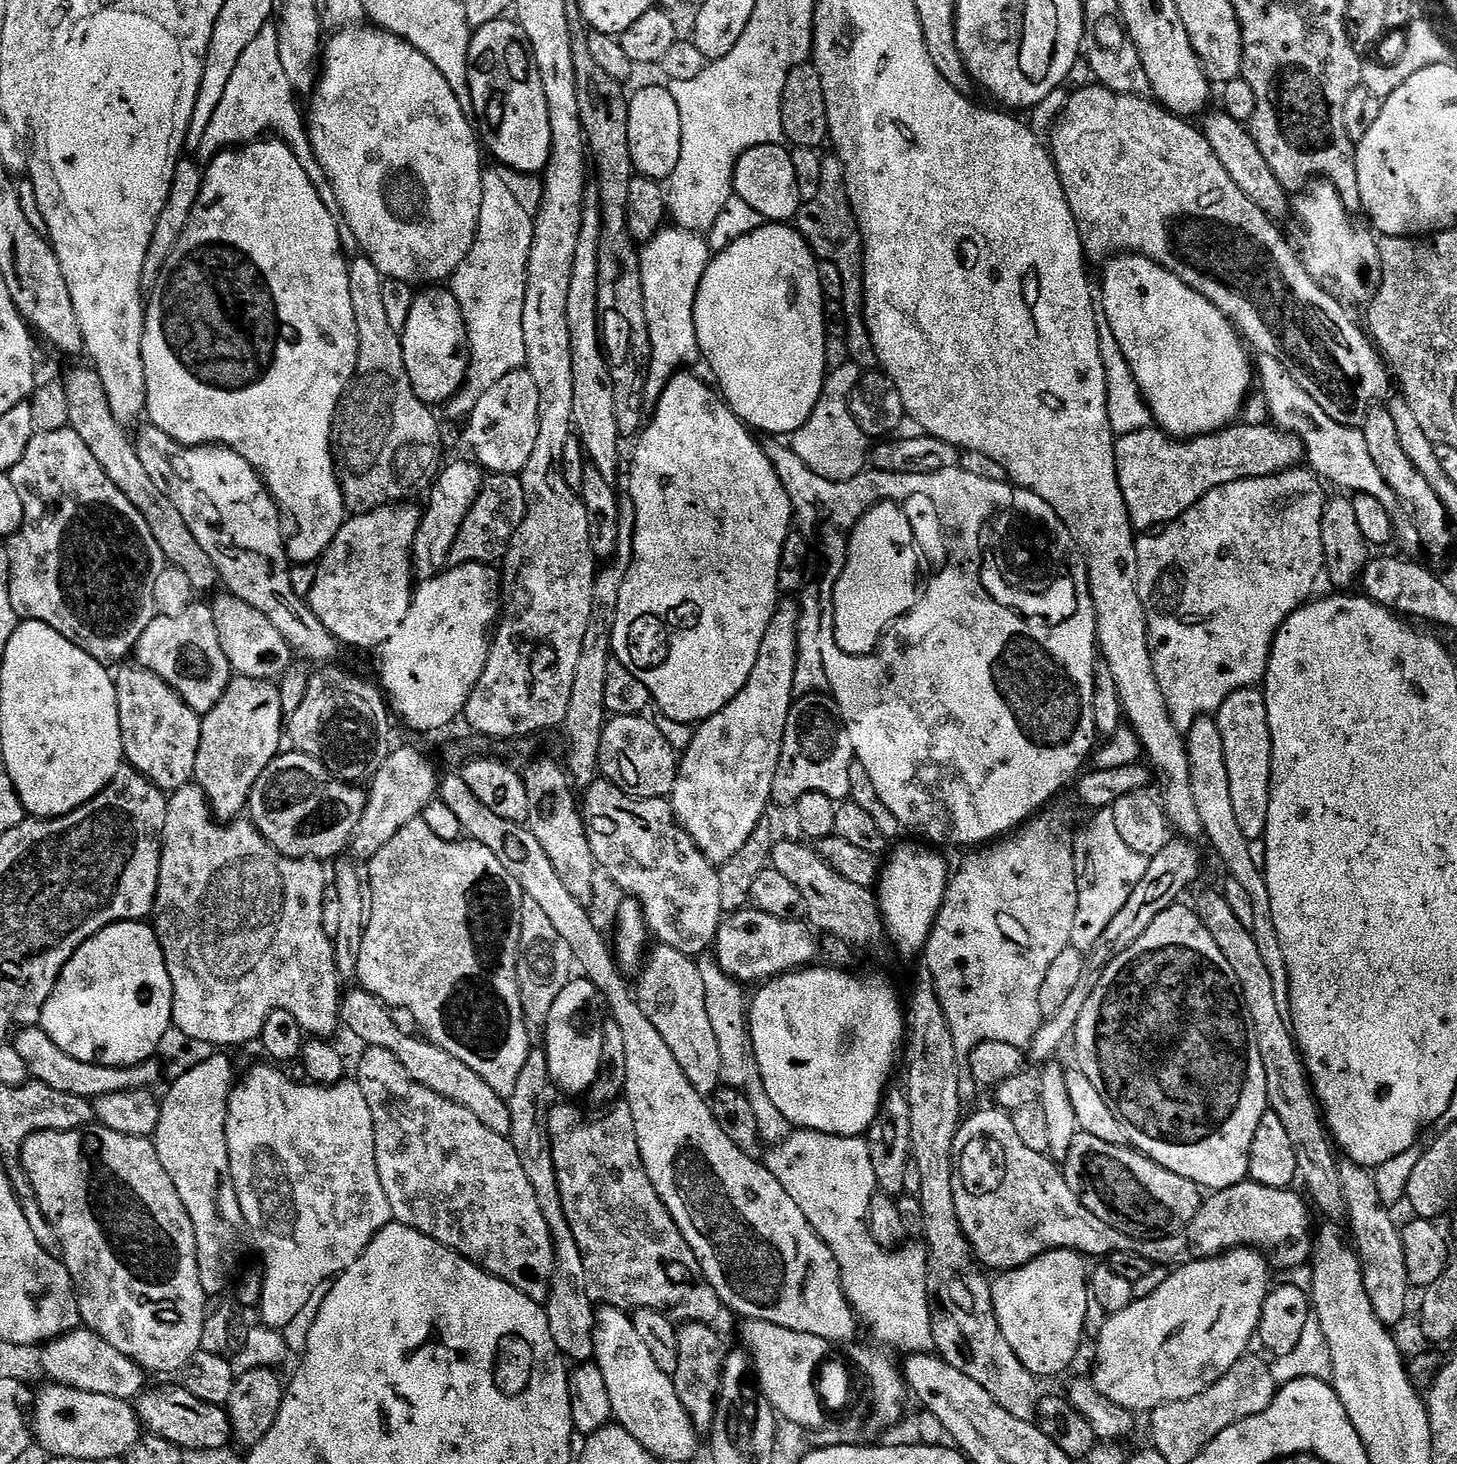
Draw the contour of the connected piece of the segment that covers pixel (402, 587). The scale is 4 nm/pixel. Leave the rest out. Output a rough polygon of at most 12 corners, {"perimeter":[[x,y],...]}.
{"perimeter":[[412,502],[349,515],[306,603],[379,649],[410,610]]}

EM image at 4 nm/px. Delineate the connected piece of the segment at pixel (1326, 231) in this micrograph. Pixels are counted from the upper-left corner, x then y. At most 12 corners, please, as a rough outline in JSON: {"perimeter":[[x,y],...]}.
{"perimeter":[[1332,182],[1294,208],[1315,285],[1367,303],[1370,246]]}

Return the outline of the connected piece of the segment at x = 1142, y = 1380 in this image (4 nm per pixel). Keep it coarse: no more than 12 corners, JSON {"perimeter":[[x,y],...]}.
{"perimeter":[[1268,1261],[1169,1271],[1098,1329],[1094,1385],[1130,1413],[1249,1351]]}

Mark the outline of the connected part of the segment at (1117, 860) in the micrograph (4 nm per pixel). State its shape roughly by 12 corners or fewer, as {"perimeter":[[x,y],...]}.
{"perimeter":[[1092,824],[1071,837],[1071,947],[1092,951],[1149,857]]}

